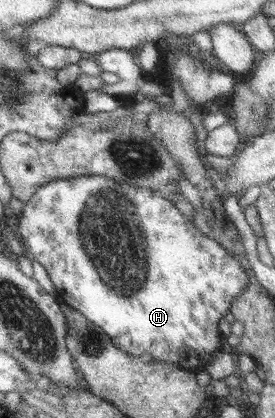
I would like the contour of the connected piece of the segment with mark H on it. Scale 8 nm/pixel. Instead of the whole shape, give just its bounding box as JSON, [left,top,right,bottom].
[18,175,250,373]

